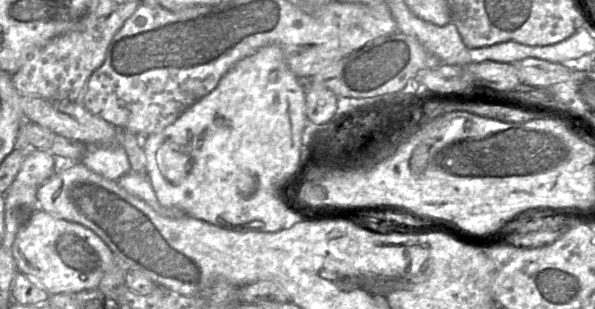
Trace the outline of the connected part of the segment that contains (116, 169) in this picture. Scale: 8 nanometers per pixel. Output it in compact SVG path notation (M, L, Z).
M119 145L88 146L79 161L90 170L114 181L131 171L127 153Z

